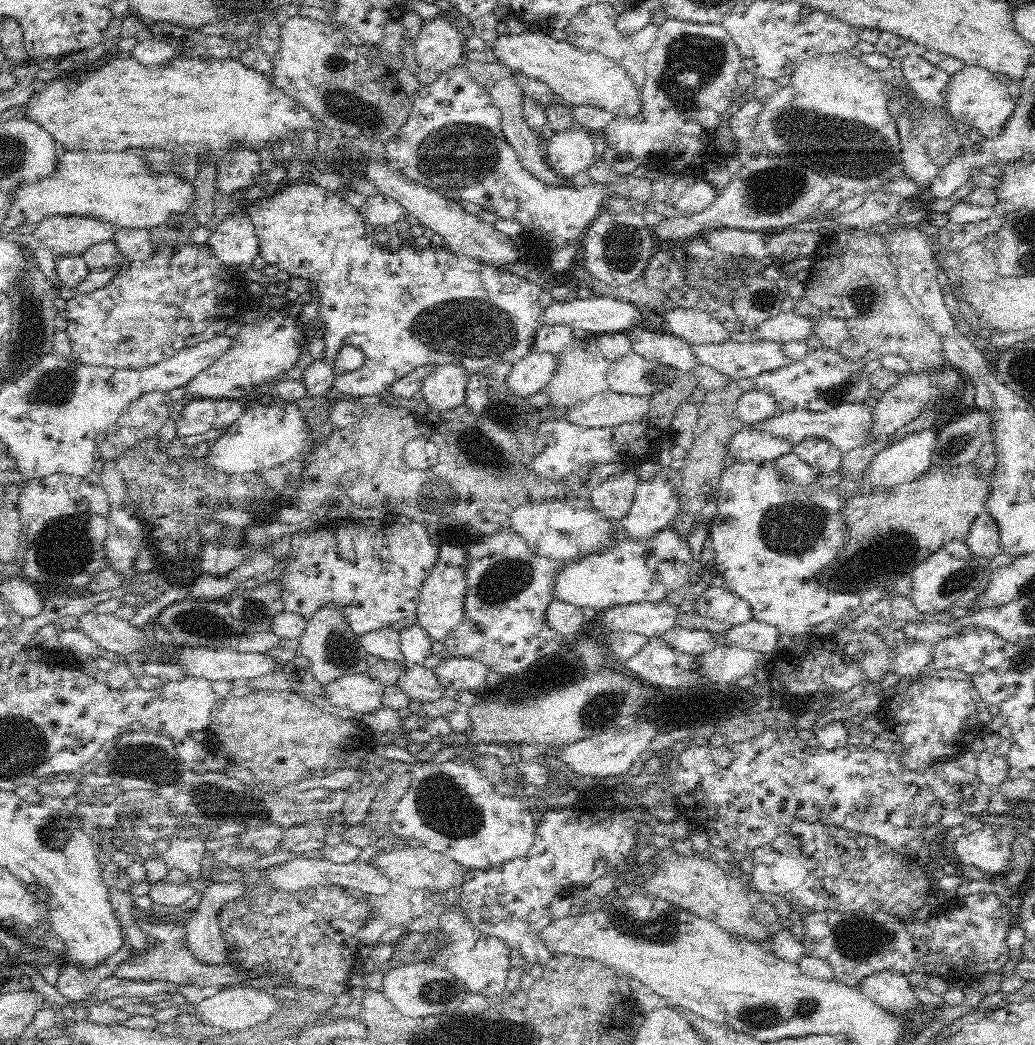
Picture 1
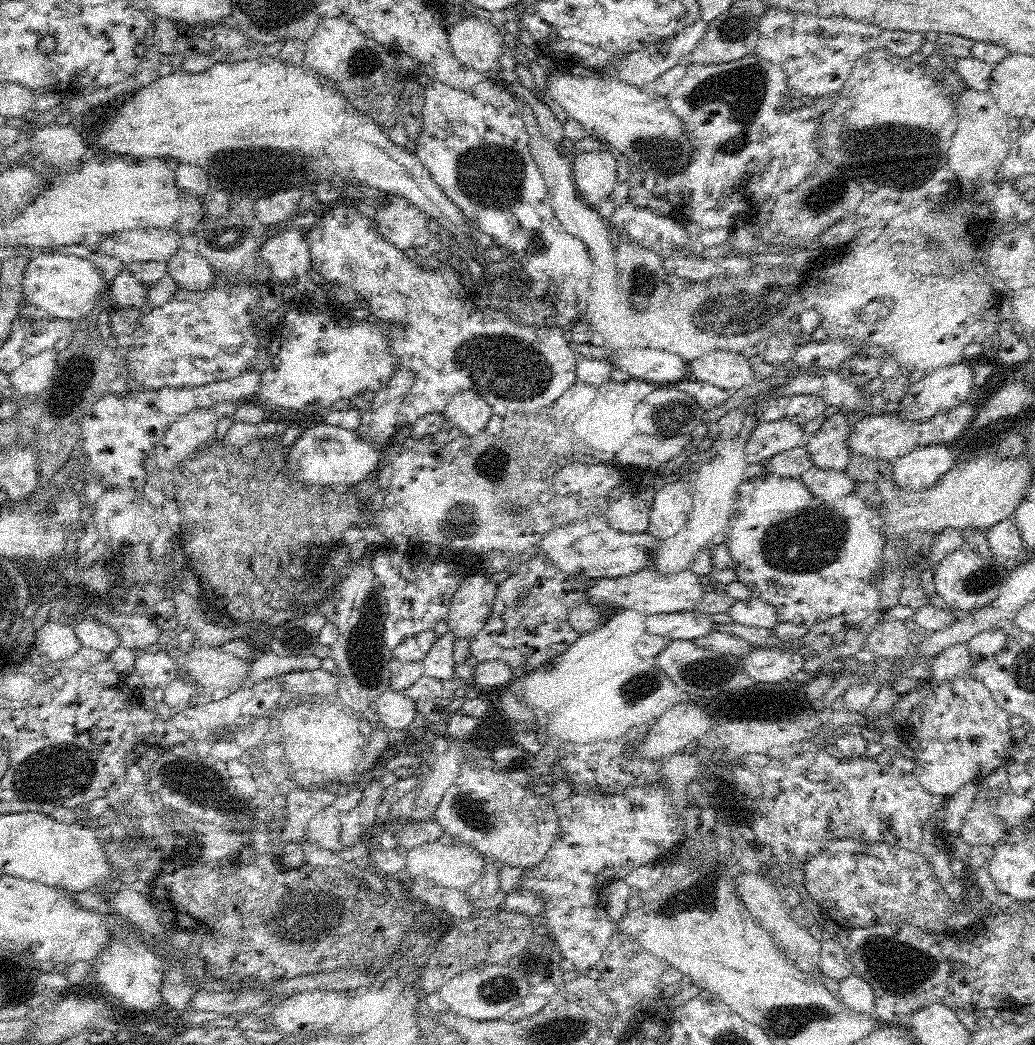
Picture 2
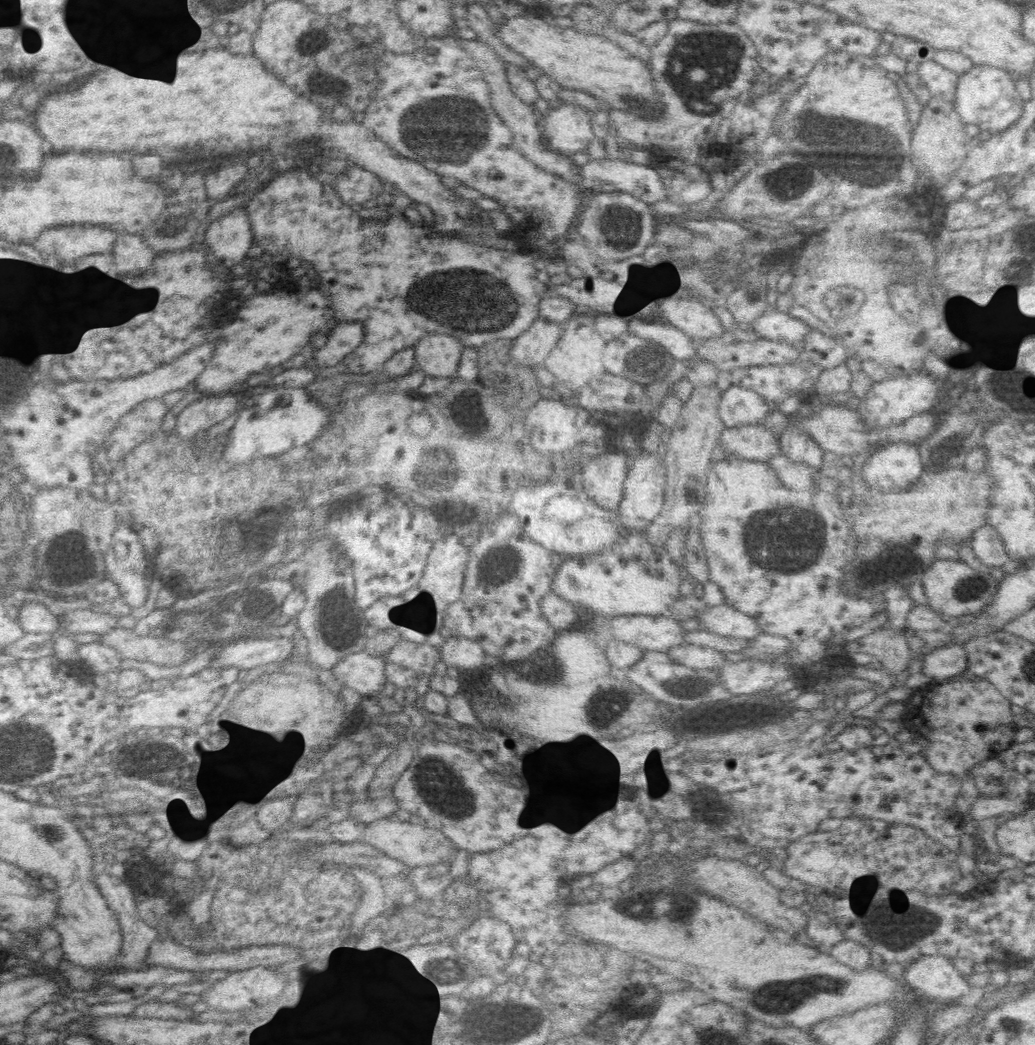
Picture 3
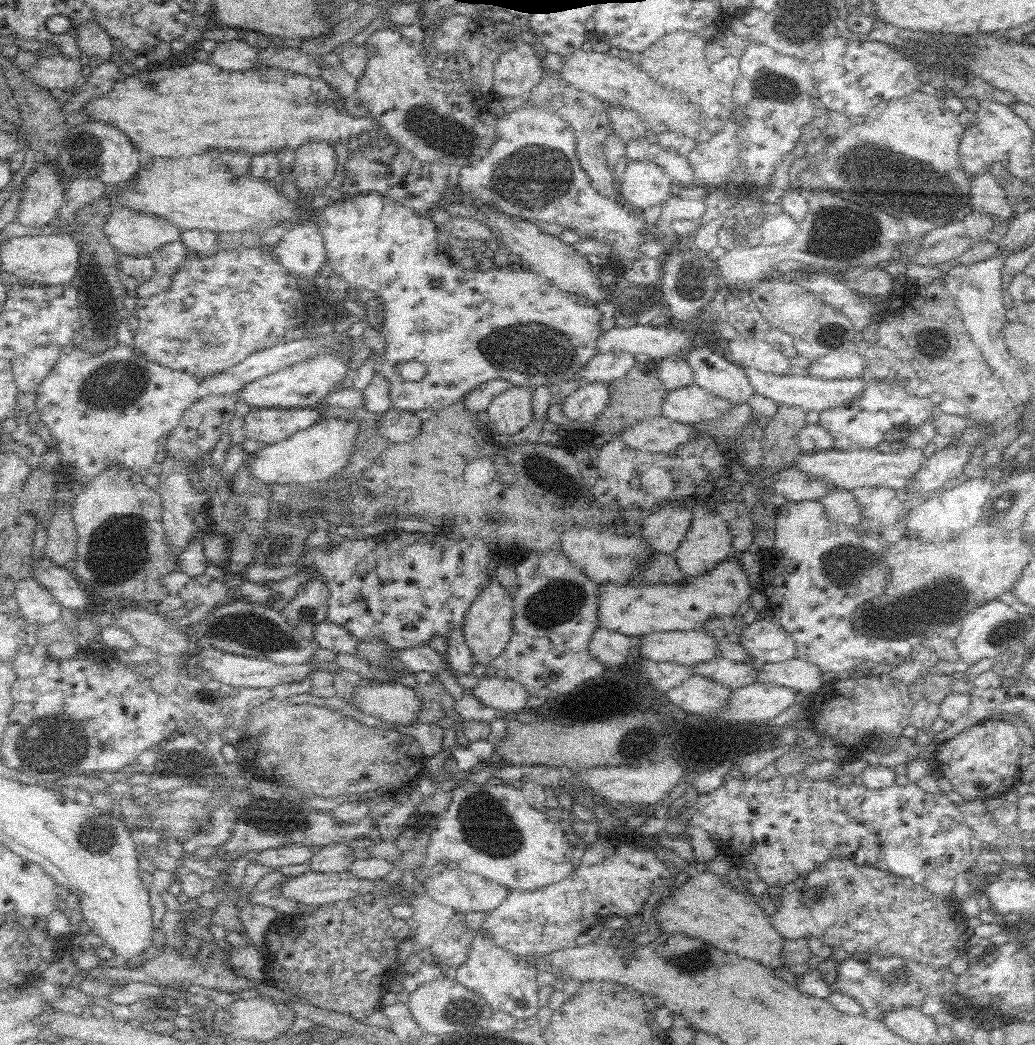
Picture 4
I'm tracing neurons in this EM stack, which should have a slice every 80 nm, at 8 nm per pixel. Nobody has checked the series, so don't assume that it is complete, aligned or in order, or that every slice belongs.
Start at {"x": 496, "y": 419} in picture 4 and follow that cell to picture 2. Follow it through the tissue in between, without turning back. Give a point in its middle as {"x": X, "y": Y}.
{"x": 471, "y": 413}

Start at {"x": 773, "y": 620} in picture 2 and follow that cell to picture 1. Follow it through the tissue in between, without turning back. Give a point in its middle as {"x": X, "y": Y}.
{"x": 718, "y": 603}

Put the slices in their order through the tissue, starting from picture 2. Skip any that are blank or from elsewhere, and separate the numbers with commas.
2, 3, 1, 4

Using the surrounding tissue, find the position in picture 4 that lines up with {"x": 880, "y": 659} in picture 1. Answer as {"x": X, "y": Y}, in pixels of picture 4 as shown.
{"x": 929, "y": 701}

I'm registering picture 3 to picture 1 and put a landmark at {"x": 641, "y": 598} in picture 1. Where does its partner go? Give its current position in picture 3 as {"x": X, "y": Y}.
{"x": 630, "y": 610}

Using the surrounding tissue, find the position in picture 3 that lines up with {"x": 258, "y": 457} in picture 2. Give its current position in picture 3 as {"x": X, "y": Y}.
{"x": 208, "y": 433}

